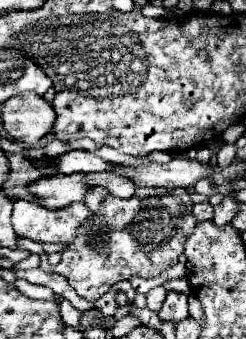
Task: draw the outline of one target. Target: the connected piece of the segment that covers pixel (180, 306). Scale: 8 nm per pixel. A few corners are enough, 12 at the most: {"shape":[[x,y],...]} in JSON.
{"shape":[[169,293],[157,315],[161,321],[187,319],[187,295]]}

